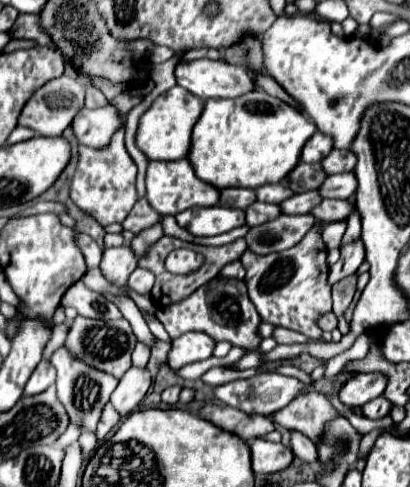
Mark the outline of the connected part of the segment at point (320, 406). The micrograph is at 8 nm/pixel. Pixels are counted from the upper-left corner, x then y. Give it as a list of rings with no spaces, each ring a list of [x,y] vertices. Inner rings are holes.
[[[309,391],[301,393],[301,397],[295,397],[289,405],[285,405],[285,409],[279,409],[277,413],[271,413],[267,417],[285,429],[297,429],[311,441],[317,441],[323,425],[337,415],[339,413],[321,393]]]

